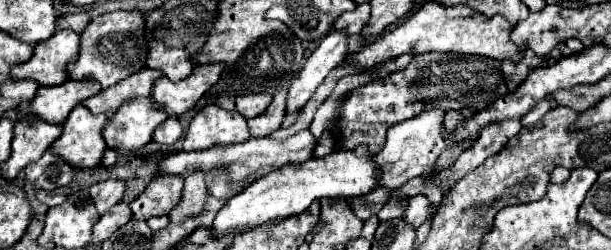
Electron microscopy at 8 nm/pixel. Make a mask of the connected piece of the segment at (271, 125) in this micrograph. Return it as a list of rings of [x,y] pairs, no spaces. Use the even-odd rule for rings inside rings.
[[[278,91],[270,103],[270,107],[256,119],[248,121],[248,131],[252,137],[266,137],[280,129],[286,115],[286,91]]]

